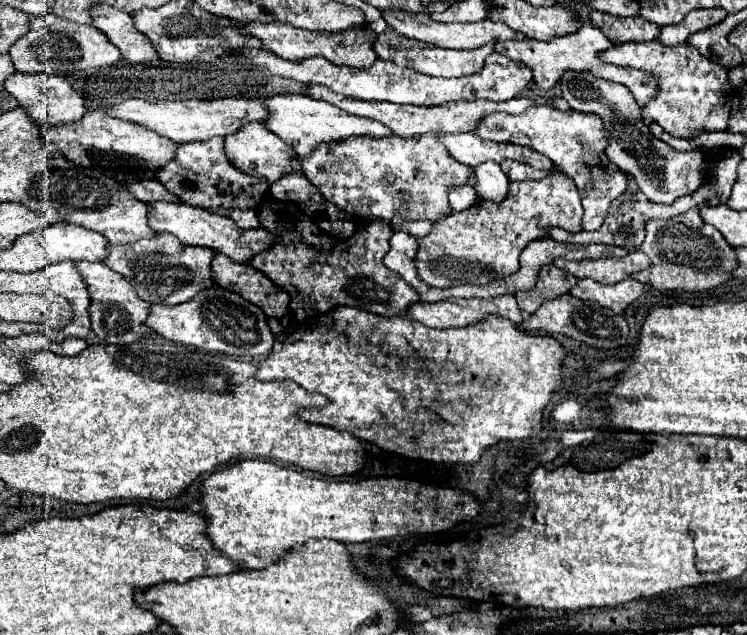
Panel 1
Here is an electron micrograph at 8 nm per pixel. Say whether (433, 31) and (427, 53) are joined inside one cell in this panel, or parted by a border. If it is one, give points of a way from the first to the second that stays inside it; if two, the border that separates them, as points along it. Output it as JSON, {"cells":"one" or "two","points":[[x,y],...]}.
{"cells":"two","points":[[407,38],[437,44],[437,46],[442,46],[450,49],[473,49],[479,46],[483,46],[483,44],[486,44],[487,42],[496,43]]}

